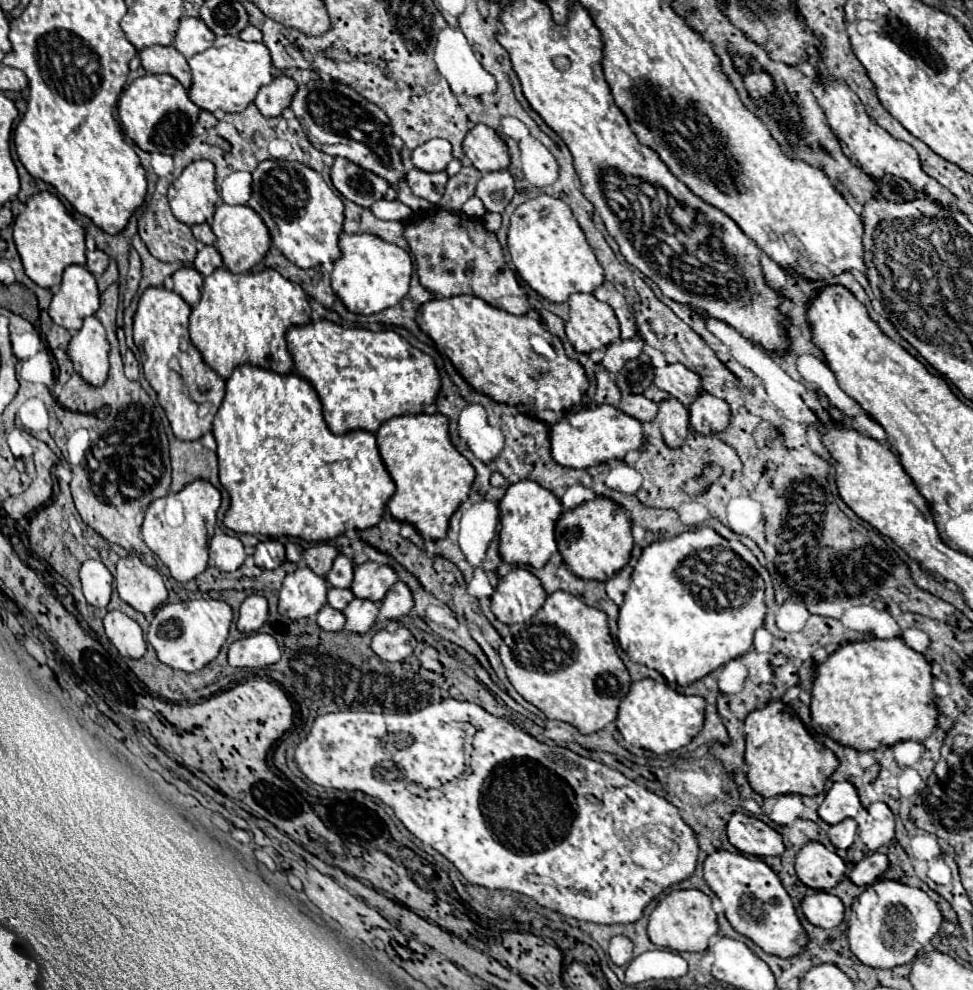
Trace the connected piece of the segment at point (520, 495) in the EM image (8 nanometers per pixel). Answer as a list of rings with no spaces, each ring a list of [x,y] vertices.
[[[519,481],[511,485],[499,503],[501,509],[501,533],[499,533],[499,555],[509,565],[527,565],[541,569],[553,553],[557,553],[555,543],[555,523],[563,513],[561,501],[545,487],[533,481]]]

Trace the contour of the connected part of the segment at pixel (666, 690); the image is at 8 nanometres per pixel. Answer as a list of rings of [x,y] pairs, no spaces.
[[[653,679],[635,681],[627,693],[627,697],[619,705],[619,717],[615,721],[621,731],[625,743],[643,747],[651,753],[669,753],[679,747],[685,747],[693,741],[693,737],[701,731],[705,719],[705,699],[703,697],[687,697],[665,683],[657,683]]]

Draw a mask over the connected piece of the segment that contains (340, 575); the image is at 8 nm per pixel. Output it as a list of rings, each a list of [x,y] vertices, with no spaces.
[[[337,555],[331,571],[325,575],[325,581],[331,587],[349,587],[353,581],[353,561],[345,555]]]

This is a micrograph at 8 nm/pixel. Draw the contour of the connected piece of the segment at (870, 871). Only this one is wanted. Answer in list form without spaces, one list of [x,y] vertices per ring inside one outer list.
[[[875,851],[875,853],[871,853],[871,855],[865,855],[865,857],[857,863],[849,877],[851,877],[851,881],[853,881],[855,885],[865,887],[865,885],[875,883],[875,881],[885,873],[887,867],[889,867],[887,855]]]

